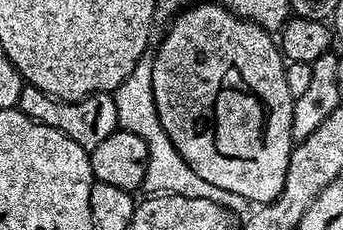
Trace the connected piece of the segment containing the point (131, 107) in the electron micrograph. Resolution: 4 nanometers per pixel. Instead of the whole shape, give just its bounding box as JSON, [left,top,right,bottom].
[115,58,212,196]

